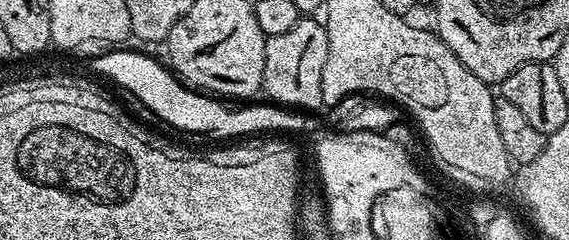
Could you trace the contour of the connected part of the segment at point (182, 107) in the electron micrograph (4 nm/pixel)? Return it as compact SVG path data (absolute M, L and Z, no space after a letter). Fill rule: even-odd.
M119 47L116 49L109 49L109 50L103 51L103 54L101 54L99 57L94 59L93 61L94 69L99 74L111 79L113 82L117 83L119 86L123 87L125 90L133 94L135 98L139 99L153 114L157 115L163 122L181 131L185 131L187 133L195 133L197 135L213 135L219 139L225 139L227 137L233 137L235 135L249 135L251 133L263 133L265 131L269 131L268 133L286 133L285 131L301 131L309 123L308 119L306 118L308 117L306 114L303 114L302 112L299 112L296 110L292 110L284 106L277 106L273 103L266 103L267 105L251 105L255 103L249 103L249 104L246 104L246 105L249 105L247 107L241 107L239 109L229 109L227 106L225 106L228 104L225 104L222 100L219 100L218 98L215 98L214 96L199 92L198 90L195 90L194 88L185 86L176 77L176 74L174 72L171 72L162 62L157 61L155 58L152 58L148 56L147 54L140 53L137 50L128 49L127 51L123 48L125 47Z

